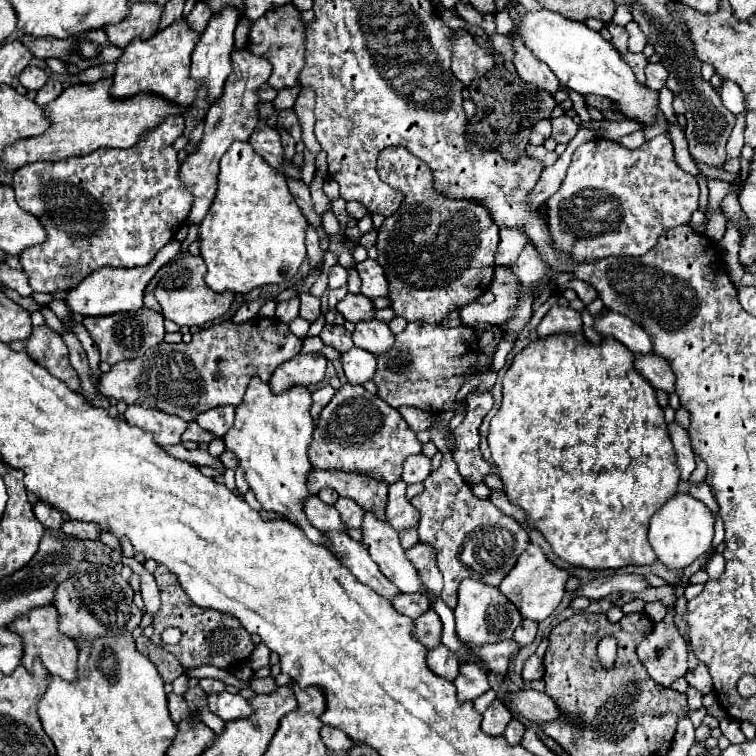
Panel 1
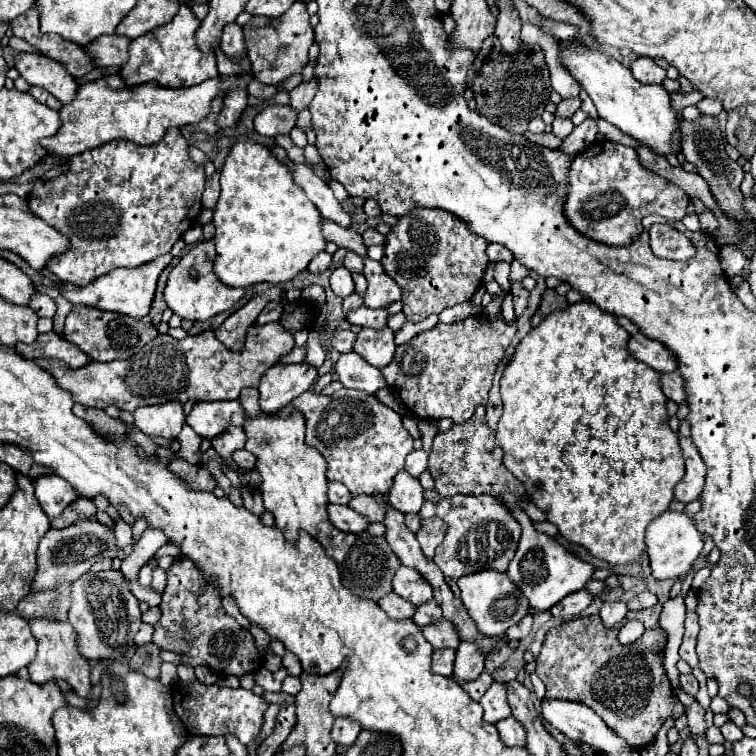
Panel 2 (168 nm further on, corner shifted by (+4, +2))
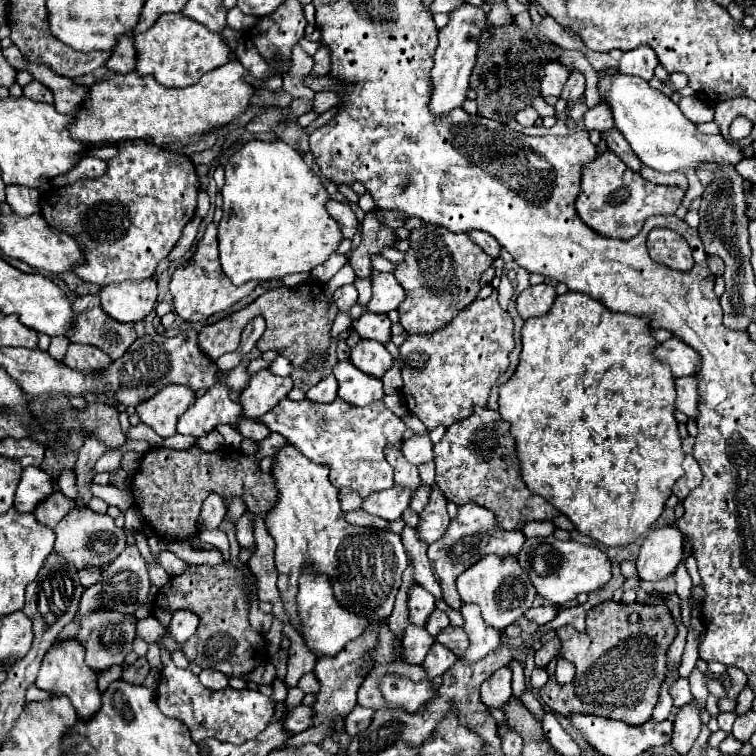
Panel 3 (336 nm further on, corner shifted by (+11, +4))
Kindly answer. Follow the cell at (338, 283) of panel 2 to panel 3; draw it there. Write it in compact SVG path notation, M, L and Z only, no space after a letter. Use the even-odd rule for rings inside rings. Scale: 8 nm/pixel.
M350 283L350 285L342 285L334 291L334 303L340 311L350 311L350 307L354 305L354 301L358 299L358 291L356 287Z

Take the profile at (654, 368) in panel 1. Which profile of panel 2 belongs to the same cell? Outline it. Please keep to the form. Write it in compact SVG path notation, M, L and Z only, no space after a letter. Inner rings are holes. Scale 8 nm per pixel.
M679 371L675 373L661 373L661 385L663 385L663 393L675 401L677 405L687 403L687 391L685 391L685 379L681 377Z

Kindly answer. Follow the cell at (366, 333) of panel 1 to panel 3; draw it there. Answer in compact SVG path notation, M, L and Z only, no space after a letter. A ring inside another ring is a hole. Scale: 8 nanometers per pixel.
M360 339L352 351L350 351L350 361L364 373L382 377L384 371L392 367L392 355L386 351L382 343L376 343L372 339Z

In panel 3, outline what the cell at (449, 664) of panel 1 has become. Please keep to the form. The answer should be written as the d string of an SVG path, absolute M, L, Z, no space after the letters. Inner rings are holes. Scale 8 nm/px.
M434 643L432 649L428 651L422 667L424 667L424 671L428 673L428 677L434 679L434 677L444 675L456 661L458 661L458 657L456 657L448 647L444 647L444 645L440 645L440 643Z

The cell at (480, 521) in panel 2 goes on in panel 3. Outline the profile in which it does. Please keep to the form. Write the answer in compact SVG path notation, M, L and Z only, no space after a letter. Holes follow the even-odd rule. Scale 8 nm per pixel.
M464 503L458 507L458 515L452 519L448 531L428 547L428 559L432 561L436 579L442 585L442 593L444 593L444 601L452 607L452 609L460 609L460 595L454 593L454 581L456 577L466 571L468 567L472 567L474 563L478 563L482 557L486 555L516 555L524 543L524 535L520 531L504 531L498 523L496 517L492 515L492 511L476 505L476 503Z

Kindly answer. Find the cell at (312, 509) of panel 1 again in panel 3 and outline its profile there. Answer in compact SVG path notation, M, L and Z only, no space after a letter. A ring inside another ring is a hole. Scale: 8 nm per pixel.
M348 511L344 513L344 517L348 519L348 523L352 525L360 525L360 527L376 527L376 529L386 529L386 519L380 519L376 515L370 515L366 511Z

